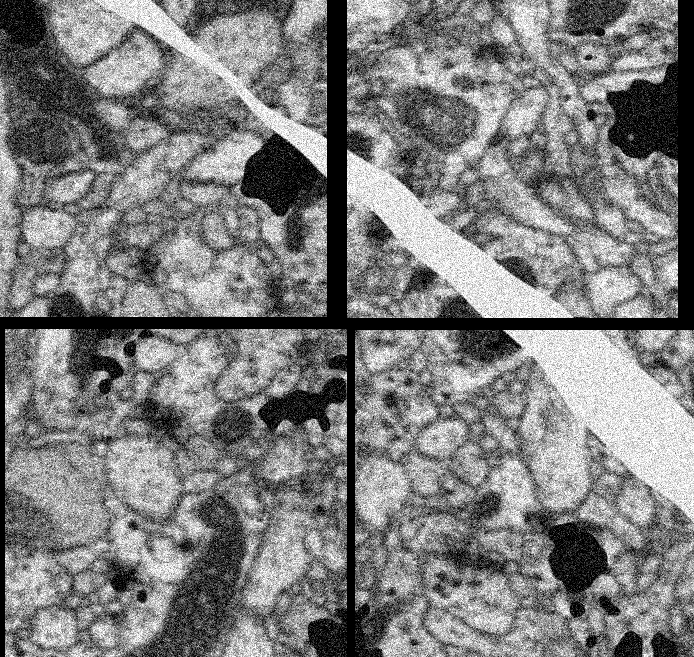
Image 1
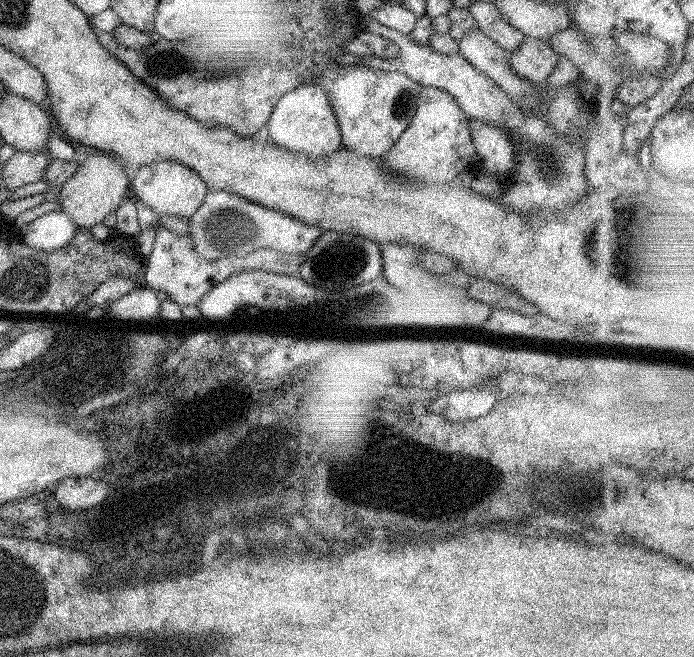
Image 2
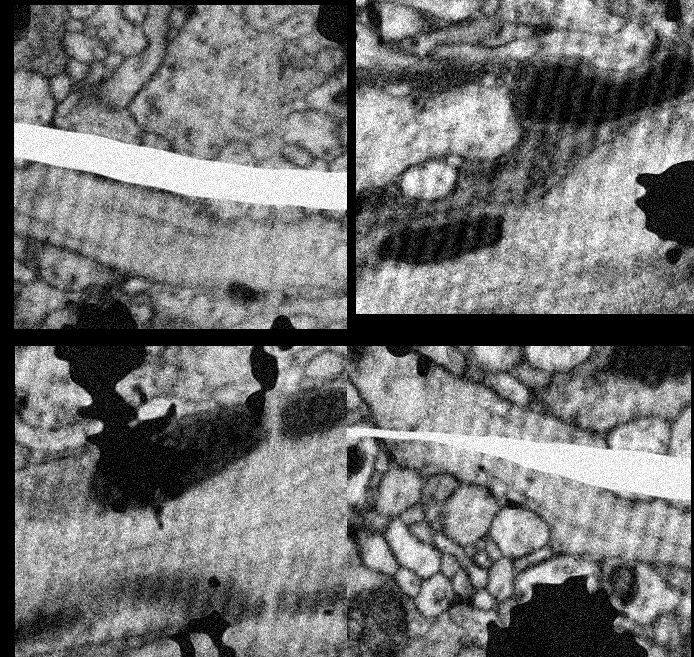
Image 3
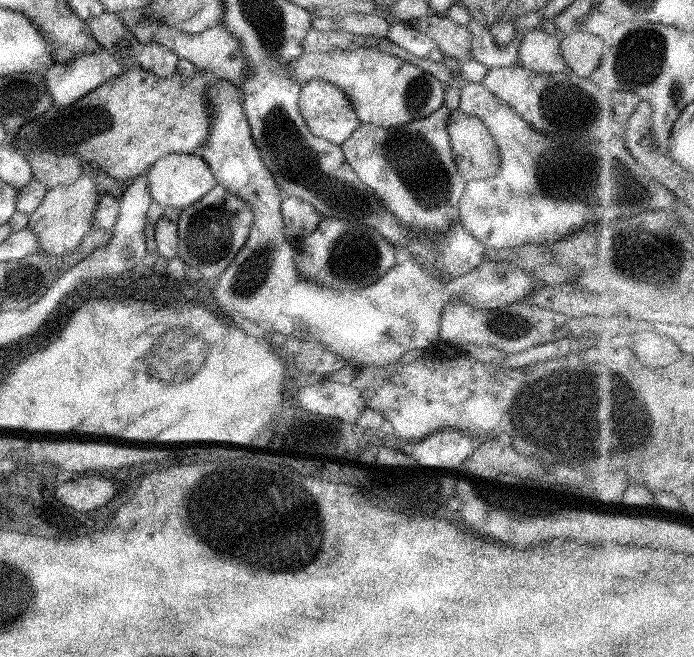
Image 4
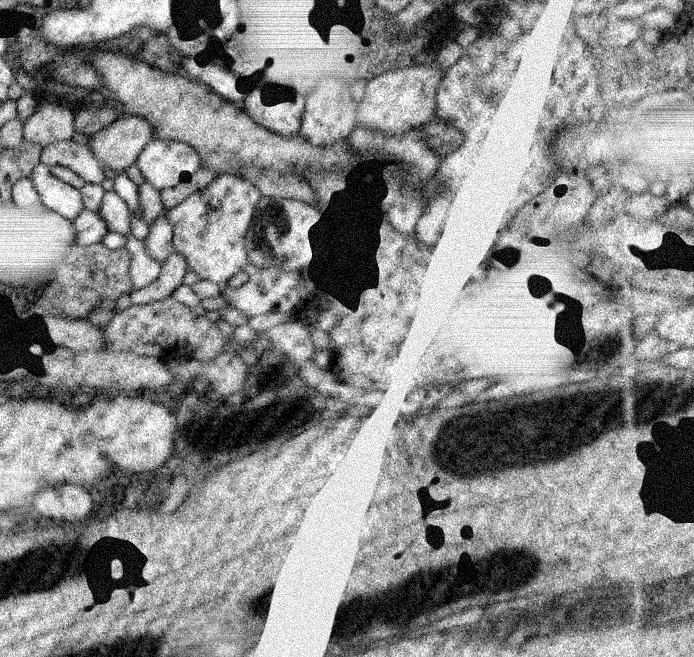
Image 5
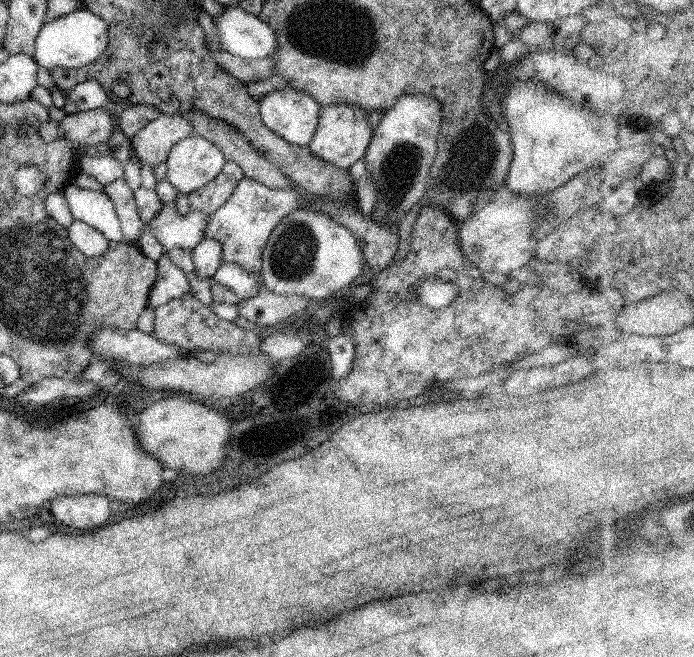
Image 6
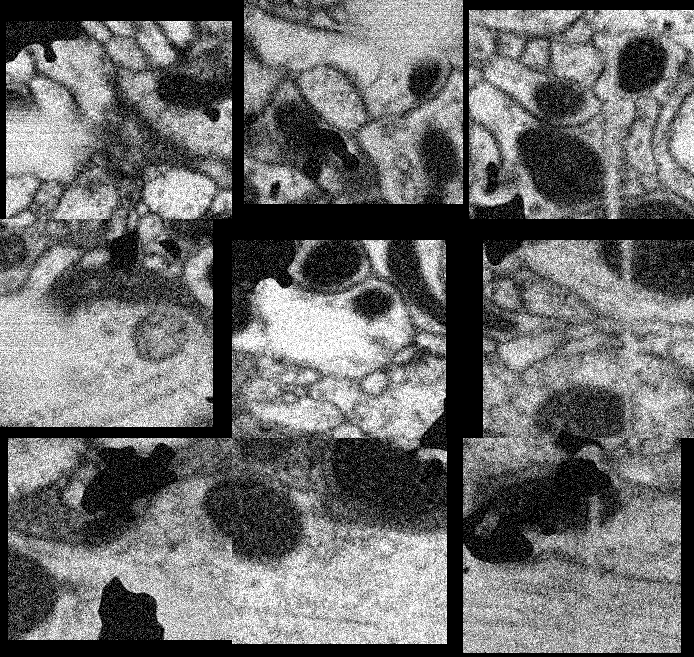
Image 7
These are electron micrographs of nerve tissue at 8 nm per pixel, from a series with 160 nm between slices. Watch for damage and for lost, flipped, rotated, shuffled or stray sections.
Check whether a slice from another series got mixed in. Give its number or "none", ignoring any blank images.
1

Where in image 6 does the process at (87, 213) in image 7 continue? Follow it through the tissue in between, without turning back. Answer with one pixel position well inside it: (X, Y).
(151, 144)

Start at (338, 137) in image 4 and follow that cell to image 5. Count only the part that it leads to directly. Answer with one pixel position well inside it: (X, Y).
(280, 110)

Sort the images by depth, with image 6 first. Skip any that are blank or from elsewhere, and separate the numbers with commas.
6, 5, 3, 2, 7, 4

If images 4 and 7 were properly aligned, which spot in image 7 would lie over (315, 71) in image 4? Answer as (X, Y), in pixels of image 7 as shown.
(328, 51)

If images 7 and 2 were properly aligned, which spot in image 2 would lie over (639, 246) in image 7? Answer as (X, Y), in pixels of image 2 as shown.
(617, 249)

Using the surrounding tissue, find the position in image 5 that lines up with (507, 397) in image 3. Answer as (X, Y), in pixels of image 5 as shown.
(140, 52)

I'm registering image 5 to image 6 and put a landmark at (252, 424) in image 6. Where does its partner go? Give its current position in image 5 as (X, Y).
(225, 414)

